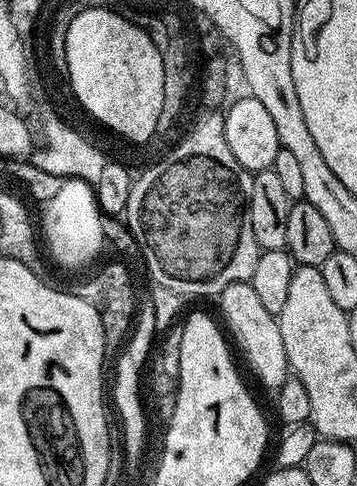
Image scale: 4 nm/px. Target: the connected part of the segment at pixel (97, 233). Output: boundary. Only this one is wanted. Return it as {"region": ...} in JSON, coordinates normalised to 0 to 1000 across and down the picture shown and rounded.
{"region":[[[188,366],[151,405],[120,416],[112,484],[129,496],[143,529],[174,549],[224,549],[291,508],[283,473],[286,438],[269,414],[266,387],[235,370]]]}

